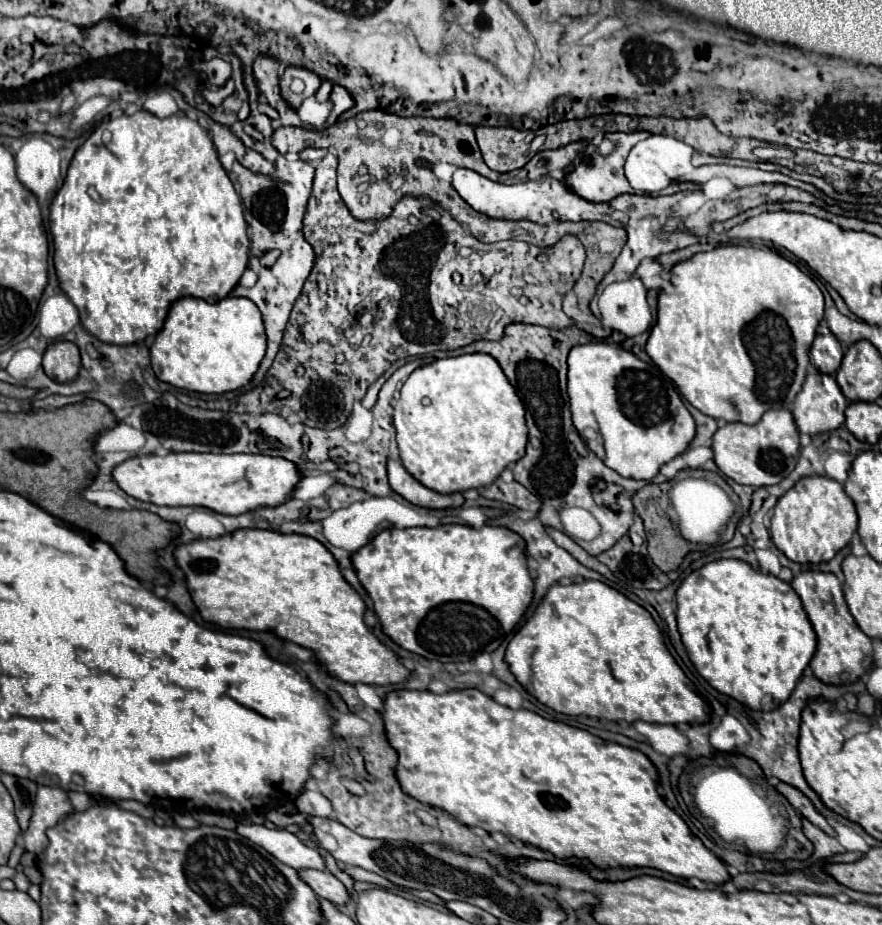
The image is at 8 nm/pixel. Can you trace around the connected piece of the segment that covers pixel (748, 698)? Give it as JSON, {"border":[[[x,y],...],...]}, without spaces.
{"border":[[[719,559],[719,561],[707,563],[701,569],[693,571],[681,583],[681,587],[677,589],[675,597],[677,597],[677,623],[679,623],[679,633],[681,633],[683,645],[687,647],[687,653],[689,653],[689,659],[693,661],[693,665],[697,667],[701,677],[711,687],[715,687],[723,695],[729,695],[729,697],[737,699],[739,703],[751,707],[753,711],[775,711],[775,707],[781,707],[789,699],[789,695],[795,689],[799,677],[803,675],[803,669],[809,665],[811,655],[815,653],[815,631],[811,631],[811,621],[807,619],[807,613],[803,611],[803,603],[801,603],[799,595],[793,591],[793,587],[789,583],[785,583],[785,581],[773,577],[773,575],[763,575],[763,573],[751,569],[751,565],[747,565],[745,561],[739,561],[739,559]]]}

